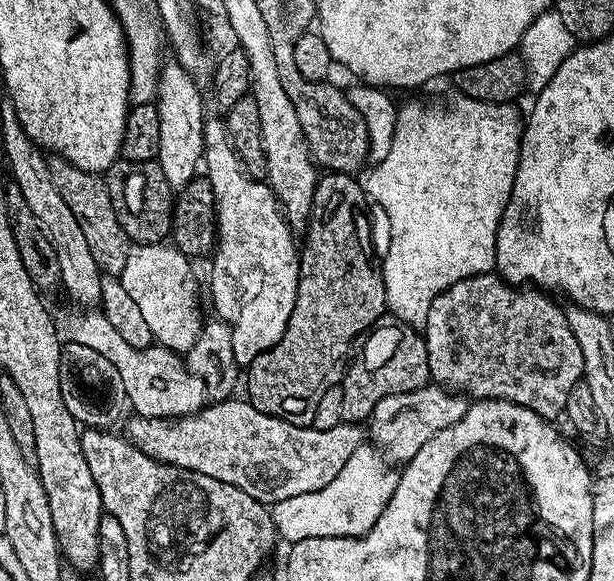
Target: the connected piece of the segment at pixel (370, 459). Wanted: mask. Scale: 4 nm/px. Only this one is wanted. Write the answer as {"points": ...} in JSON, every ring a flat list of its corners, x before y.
{"points":[[375,446,354,449,354,457,346,461,340,476,330,481,326,489,298,493,298,497,286,497,286,501,271,504,272,520,279,538,288,539,289,544,319,535,359,539,382,517,399,480,400,471]]}

